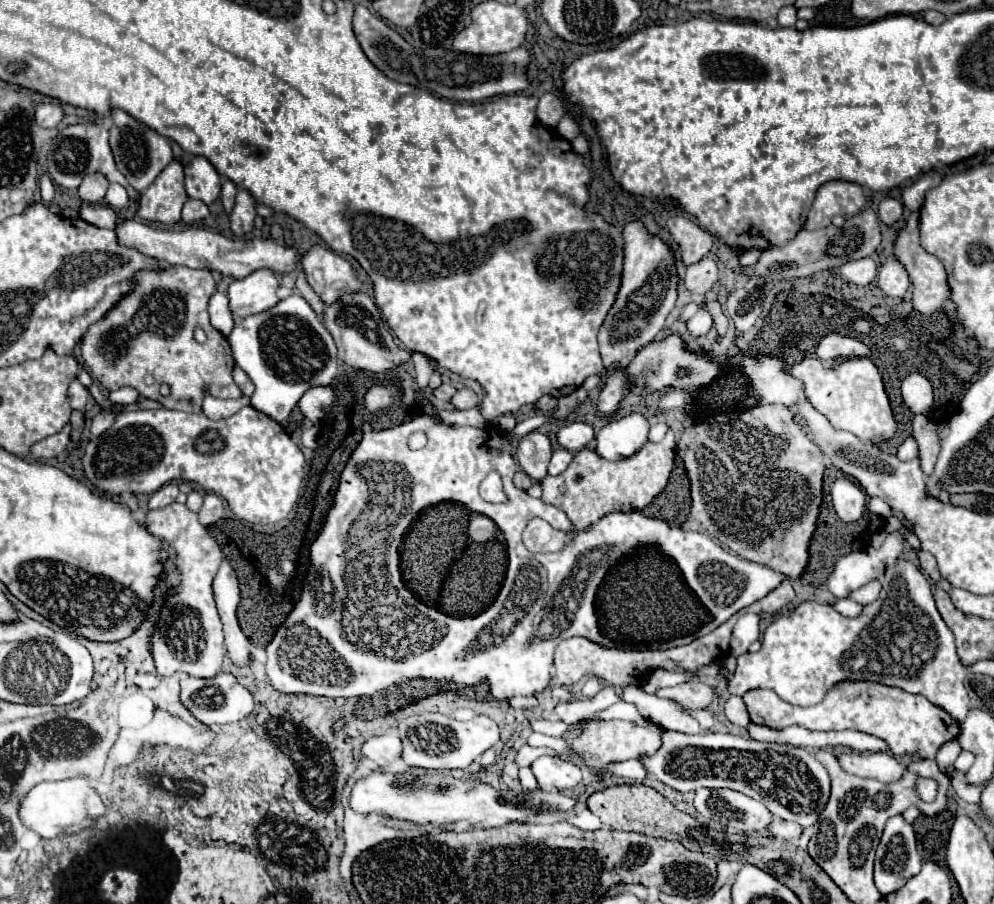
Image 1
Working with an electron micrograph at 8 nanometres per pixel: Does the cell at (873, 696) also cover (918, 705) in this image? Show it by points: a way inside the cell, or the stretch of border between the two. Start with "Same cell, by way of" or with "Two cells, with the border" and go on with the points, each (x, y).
Same cell, by way of (916, 714)

